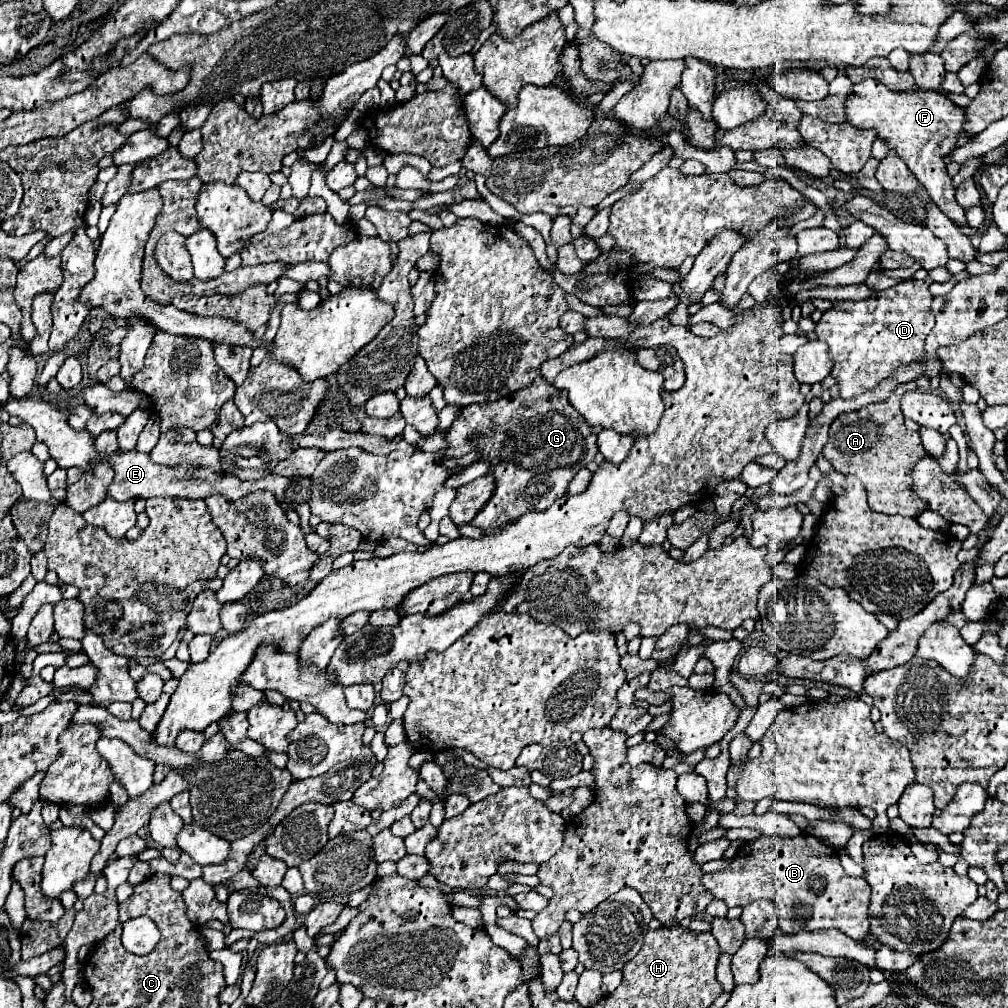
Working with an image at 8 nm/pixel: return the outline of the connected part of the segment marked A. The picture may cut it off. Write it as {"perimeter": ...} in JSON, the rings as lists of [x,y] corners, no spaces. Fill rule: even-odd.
{"perimeter":[[[914,382],[900,384],[889,402],[869,404],[857,412],[841,414],[829,430],[829,440],[823,448],[823,456],[831,462],[831,466],[841,474],[853,474],[861,478],[867,488],[869,506],[881,514],[899,514],[917,518],[927,510],[927,502],[913,494],[913,466],[927,456],[919,432],[911,432],[903,424],[901,412],[901,394],[916,390]]]}

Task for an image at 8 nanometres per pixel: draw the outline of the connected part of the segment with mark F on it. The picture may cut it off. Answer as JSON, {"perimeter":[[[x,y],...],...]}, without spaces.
{"perimeter":[[[863,80],[851,86],[845,102],[845,122],[857,128],[869,128],[877,132],[877,138],[885,140],[891,150],[907,164],[907,168],[917,176],[921,186],[927,190],[931,200],[947,214],[957,226],[967,226],[965,210],[955,200],[953,180],[947,174],[943,158],[957,146],[957,136],[963,132],[963,110],[955,106],[949,98],[935,90],[905,90],[893,92],[877,80]]]}

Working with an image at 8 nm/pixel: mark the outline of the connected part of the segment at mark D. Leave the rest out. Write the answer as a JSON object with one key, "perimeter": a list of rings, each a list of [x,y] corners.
{"perimeter":[[[905,280],[859,302],[833,302],[833,306],[823,312],[815,334],[831,348],[835,362],[831,376],[839,380],[841,398],[853,398],[865,390],[873,390],[873,386],[893,374],[897,366],[925,358],[925,338],[935,326],[929,310],[931,300],[933,296],[923,280]]]}

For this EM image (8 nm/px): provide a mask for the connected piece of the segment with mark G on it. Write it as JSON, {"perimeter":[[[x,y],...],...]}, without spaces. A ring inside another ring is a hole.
{"perimeter":[[[535,378],[529,388],[513,392],[497,402],[463,408],[447,434],[447,442],[449,448],[441,452],[445,458],[461,458],[469,450],[479,448],[483,460],[493,464],[491,474],[497,478],[497,490],[485,510],[471,522],[487,534],[495,534],[501,526],[515,522],[525,512],[547,510],[557,498],[567,494],[571,478],[599,452],[597,434],[569,404],[565,390],[557,390],[543,378]],[[469,432],[479,432],[481,436],[477,440],[467,440]]]}

